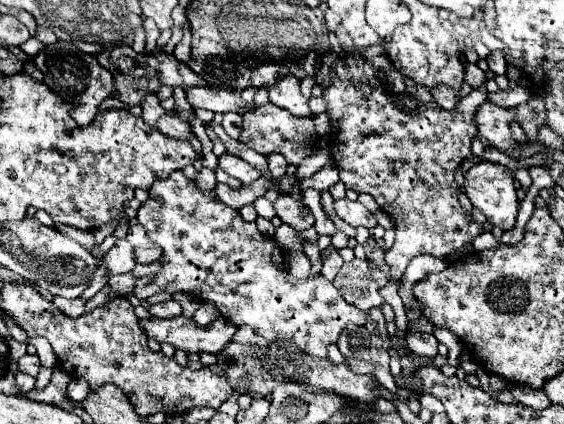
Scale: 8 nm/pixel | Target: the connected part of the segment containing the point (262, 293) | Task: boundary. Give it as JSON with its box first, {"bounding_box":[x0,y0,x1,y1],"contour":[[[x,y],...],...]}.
{"bounding_box":[134,170,368,358],"contour":[[[182,170],[172,172],[164,180],[156,180],[148,190],[148,200],[138,210],[138,222],[146,228],[150,240],[162,246],[162,270],[158,276],[144,276],[136,280],[134,296],[140,300],[150,298],[158,292],[188,292],[200,300],[212,300],[220,314],[236,326],[248,324],[258,336],[268,342],[290,338],[306,354],[314,358],[326,358],[326,348],[336,344],[346,324],[354,322],[362,326],[368,312],[354,308],[342,300],[342,294],[322,274],[312,278],[296,278],[288,272],[282,262],[278,244],[256,228],[256,222],[246,222],[238,210],[226,206],[212,194],[202,192],[194,180],[186,178]]]}

